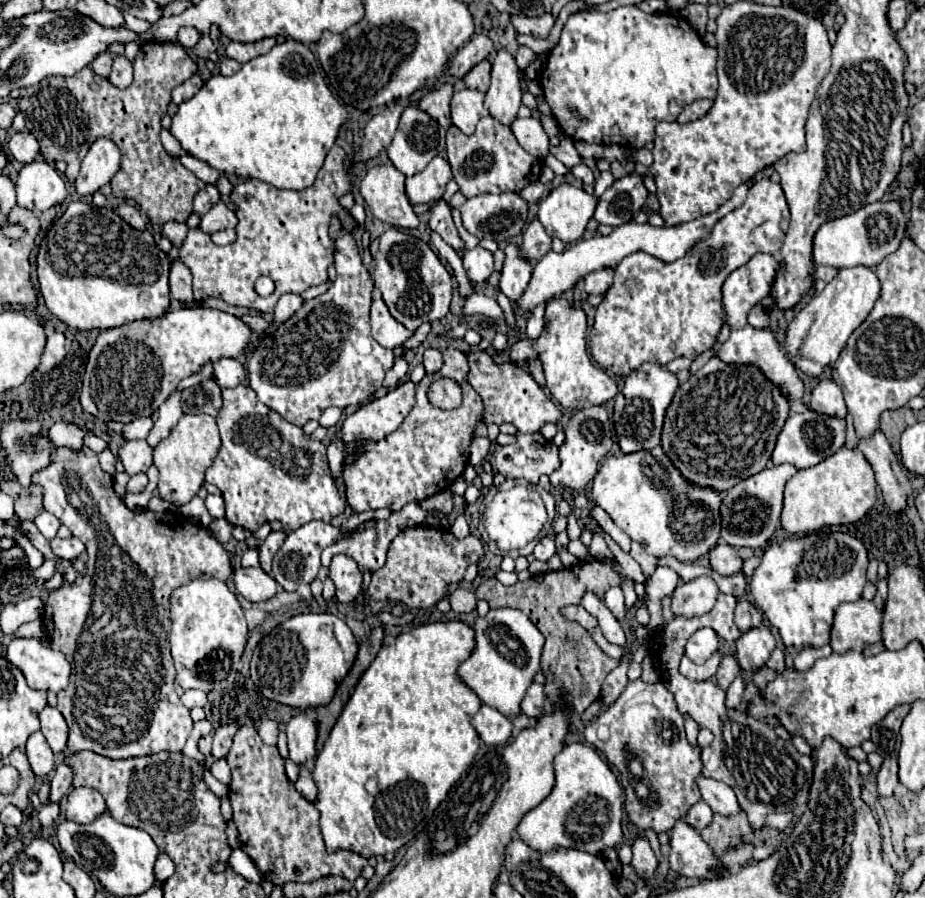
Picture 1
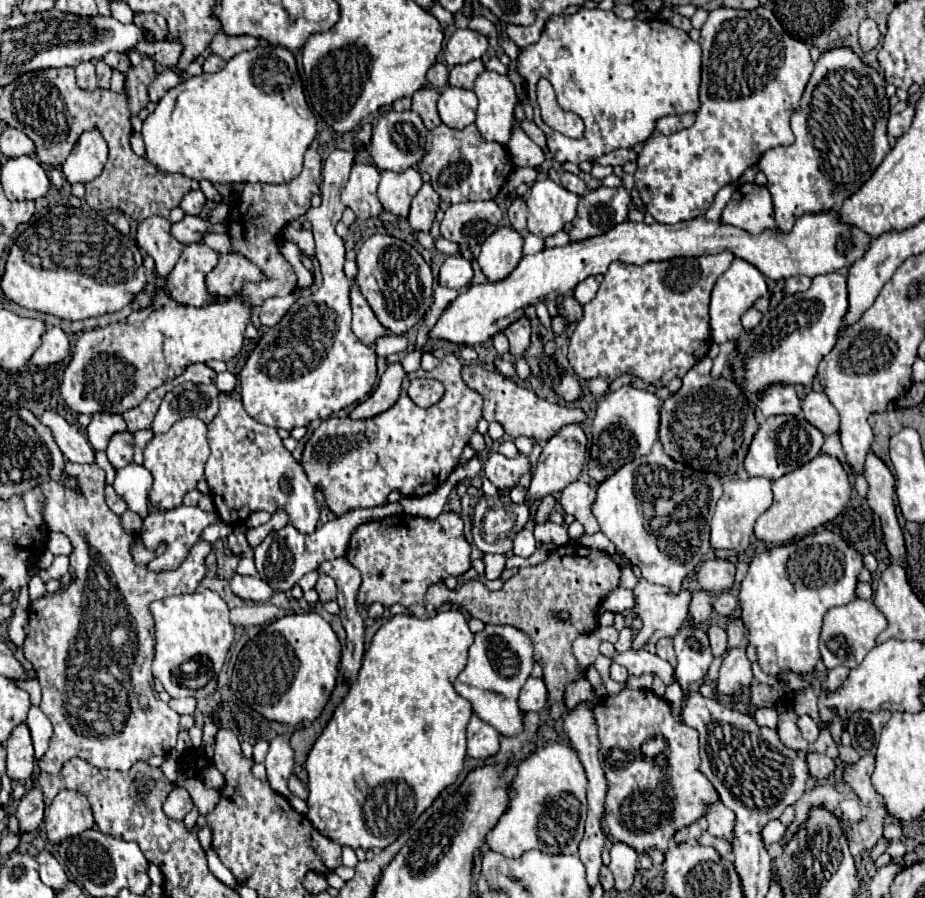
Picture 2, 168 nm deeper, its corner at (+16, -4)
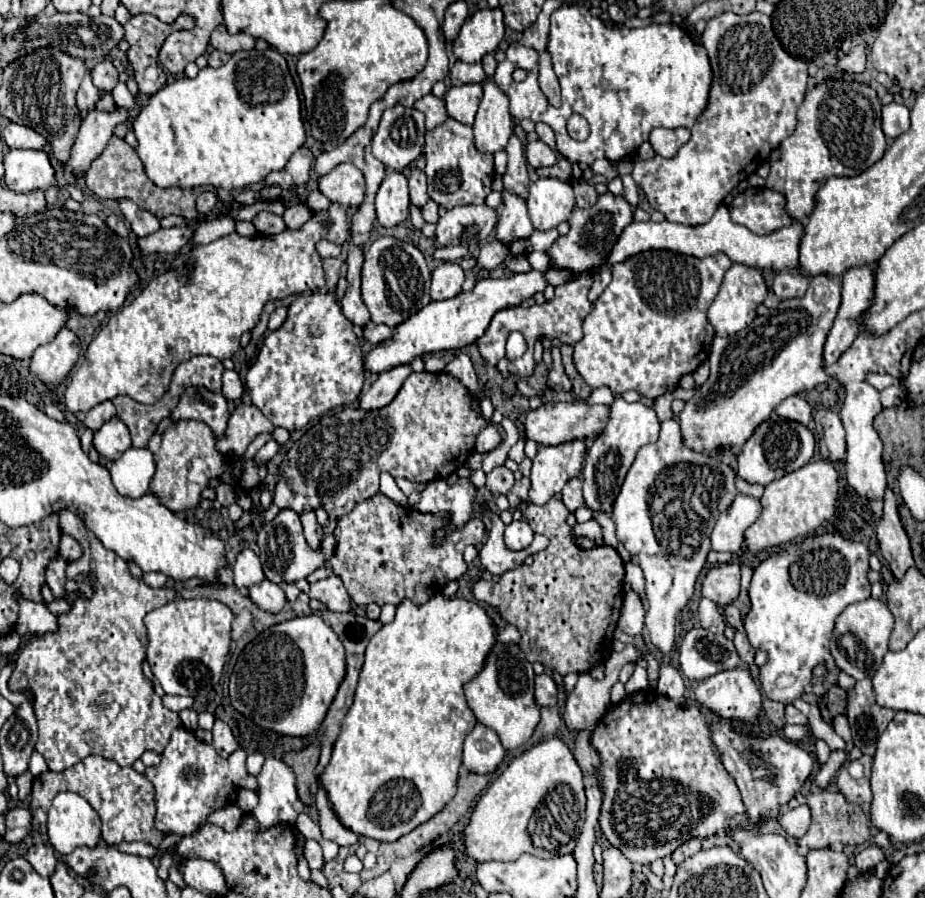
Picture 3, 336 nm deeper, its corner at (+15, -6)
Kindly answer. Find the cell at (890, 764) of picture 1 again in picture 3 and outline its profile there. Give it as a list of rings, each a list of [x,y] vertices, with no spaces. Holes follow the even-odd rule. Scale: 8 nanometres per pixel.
[[[863,755],[859,759],[859,763],[863,765],[865,773],[861,779],[853,779],[847,771],[849,763],[845,763],[837,777],[835,777],[835,783],[839,787],[839,791],[847,797],[849,803],[857,803],[857,805],[863,805],[863,803],[871,803],[873,801],[873,793],[871,793],[871,787],[869,787],[869,775],[871,775],[871,763],[873,763],[873,757],[869,755]]]

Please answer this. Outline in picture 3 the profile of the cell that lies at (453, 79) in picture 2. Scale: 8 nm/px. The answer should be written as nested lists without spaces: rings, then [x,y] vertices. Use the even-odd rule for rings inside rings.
[[[457,61],[450,68],[449,77],[452,85],[465,85],[465,83],[483,83],[485,81],[485,73],[481,63],[463,63]]]

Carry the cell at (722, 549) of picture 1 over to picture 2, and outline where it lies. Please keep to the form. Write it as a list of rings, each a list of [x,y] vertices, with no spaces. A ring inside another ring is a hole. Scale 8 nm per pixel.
[[[708,559],[698,567],[696,579],[698,579],[698,583],[704,591],[722,593],[722,591],[732,589],[734,573],[736,573],[736,567],[734,567],[732,561]]]

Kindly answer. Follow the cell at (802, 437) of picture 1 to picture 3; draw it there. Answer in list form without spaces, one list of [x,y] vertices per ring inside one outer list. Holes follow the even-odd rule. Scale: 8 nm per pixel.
[[[771,415],[767,421],[763,421],[755,429],[751,439],[743,445],[743,449],[737,457],[737,461],[739,461],[737,475],[749,483],[767,485],[775,479],[781,479],[787,473],[797,471],[803,465],[807,465],[815,453],[815,445],[817,445],[817,439],[809,427],[805,427],[797,421],[791,421],[791,419],[783,419],[779,415]]]

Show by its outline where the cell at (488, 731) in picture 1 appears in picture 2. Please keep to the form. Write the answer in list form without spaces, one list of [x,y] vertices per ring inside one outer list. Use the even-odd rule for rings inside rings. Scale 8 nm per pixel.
[[[472,715],[468,723],[468,757],[474,759],[488,759],[494,757],[500,749],[500,733]]]

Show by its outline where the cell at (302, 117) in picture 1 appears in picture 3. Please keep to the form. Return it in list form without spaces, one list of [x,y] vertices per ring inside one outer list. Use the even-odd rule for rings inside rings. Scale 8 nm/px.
[[[271,47],[267,51],[237,51],[231,55],[229,63],[219,69],[205,67],[195,79],[183,77],[165,85],[135,117],[133,133],[139,141],[137,153],[145,165],[147,177],[151,177],[157,187],[183,189],[197,185],[241,189],[261,183],[271,171],[283,171],[291,155],[307,141],[293,75],[289,73],[285,57]]]

